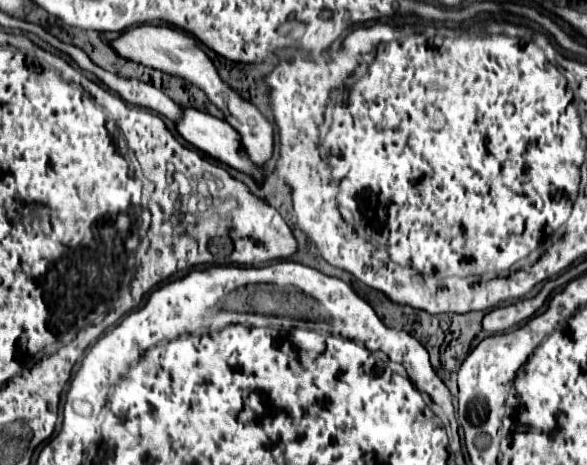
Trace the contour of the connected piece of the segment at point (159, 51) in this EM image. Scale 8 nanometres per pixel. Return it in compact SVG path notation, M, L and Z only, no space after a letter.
M141 24L135 26L131 30L125 30L119 38L111 40L109 46L125 60L133 60L137 64L167 72L167 74L175 74L181 78L191 80L193 84L197 84L201 90L205 90L207 98L223 110L225 120L243 136L243 146L249 152L251 160L257 164L265 164L271 156L273 156L273 124L261 114L261 110L249 102L247 98L239 96L229 84L225 84L213 62L205 56L205 52L201 52L195 44L195 40L175 28L169 26L153 26L153 24Z

